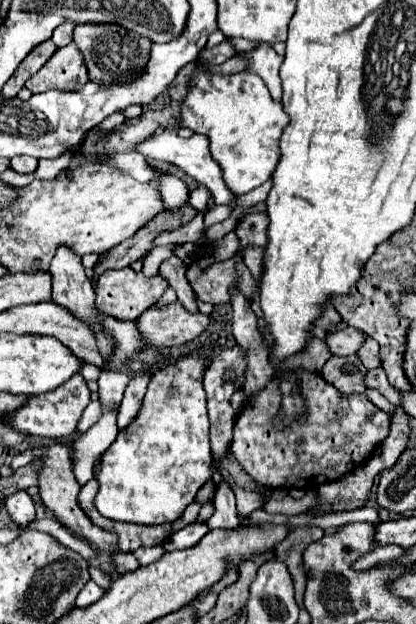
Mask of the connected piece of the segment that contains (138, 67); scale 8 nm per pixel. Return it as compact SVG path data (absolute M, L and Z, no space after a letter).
M86 23L74 27L72 41L80 49L84 57L84 65L88 69L90 81L98 85L124 85L132 83L136 77L140 77L146 69L146 63L150 59L152 41L148 37L142 37L134 31L128 31L116 23Z

